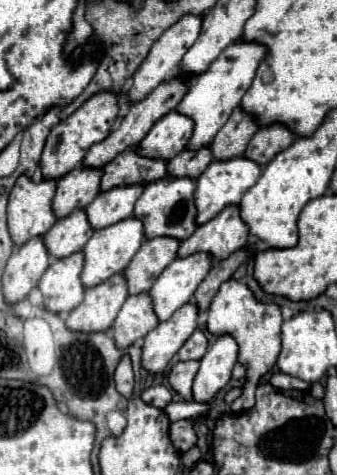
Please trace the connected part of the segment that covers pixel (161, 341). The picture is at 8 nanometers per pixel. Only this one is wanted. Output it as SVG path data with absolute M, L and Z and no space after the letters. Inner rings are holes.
M186 303L168 319L166 323L160 323L154 327L146 337L142 345L142 367L150 373L162 373L172 357L178 353L178 349L186 343L186 339L196 329L196 305Z

